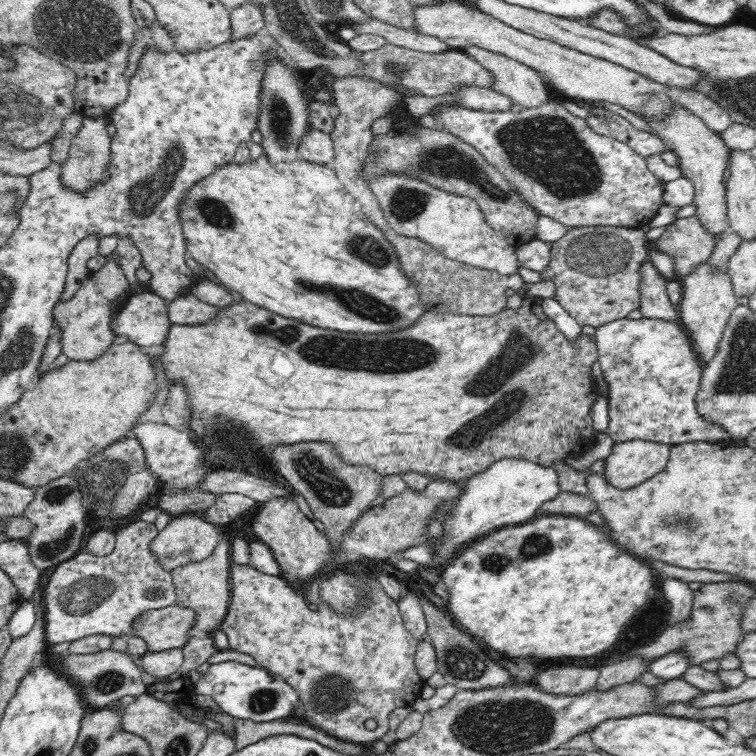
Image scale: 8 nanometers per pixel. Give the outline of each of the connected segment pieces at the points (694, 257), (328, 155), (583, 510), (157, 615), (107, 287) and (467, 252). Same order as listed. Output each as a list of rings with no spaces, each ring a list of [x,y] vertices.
[[[696,216],[676,219],[656,240],[656,251],[672,259],[676,278],[686,277],[709,262],[718,237],[712,237]]]
[[[308,125],[296,145],[298,156],[320,164],[331,165],[335,148],[332,137],[312,125]]]
[[[575,492],[561,493],[558,498],[544,502],[538,509],[538,516],[541,515],[565,515],[586,518],[592,512],[598,512],[596,501],[587,495],[581,495]]]
[[[178,603],[151,608],[131,620],[131,636],[142,638],[150,653],[181,648],[194,634],[191,630],[194,617],[192,609]]]
[[[118,261],[106,262],[100,270],[91,272],[88,279],[80,286],[80,290],[67,303],[58,302],[54,310],[54,321],[63,326],[64,339],[62,342],[64,354],[70,359],[87,361],[97,357],[111,346],[114,333],[111,329],[111,316],[118,300],[126,298],[128,282],[118,266]]]
[[[384,174],[368,182],[370,190],[376,195],[388,225],[398,234],[407,238],[416,238],[440,251],[446,258],[478,269],[492,270],[500,274],[518,274],[520,264],[517,261],[515,247],[511,246],[499,233],[488,227],[480,207],[474,199],[456,196],[450,192],[434,188],[415,178],[406,178],[403,174]]]

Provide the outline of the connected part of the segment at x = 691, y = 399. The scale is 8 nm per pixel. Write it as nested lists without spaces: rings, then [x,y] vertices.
[[[622,318],[608,322],[596,329],[597,359],[600,362],[602,378],[608,389],[607,407],[609,427],[606,432],[616,443],[640,439],[669,445],[690,442],[730,441],[729,434],[721,426],[704,420],[696,410],[695,396],[704,368],[692,350],[690,338],[681,323],[661,320],[629,320]]]

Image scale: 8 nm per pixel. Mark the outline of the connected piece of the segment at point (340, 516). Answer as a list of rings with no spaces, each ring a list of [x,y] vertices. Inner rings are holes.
[[[308,442],[290,448],[276,448],[271,470],[280,473],[292,486],[294,493],[303,494],[311,506],[314,518],[324,523],[324,531],[330,537],[332,547],[339,545],[344,529],[347,529],[355,518],[368,508],[380,492],[383,475],[363,465],[352,465],[344,462],[328,444]]]

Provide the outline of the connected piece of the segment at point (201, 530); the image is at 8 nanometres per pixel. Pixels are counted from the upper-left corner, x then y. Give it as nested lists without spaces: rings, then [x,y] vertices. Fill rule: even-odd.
[[[190,512],[173,516],[171,521],[161,530],[149,544],[149,550],[162,570],[172,572],[180,566],[202,561],[214,554],[218,542],[220,542],[222,528],[201,519],[198,512]]]

